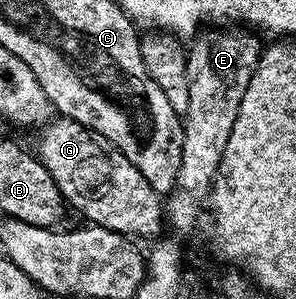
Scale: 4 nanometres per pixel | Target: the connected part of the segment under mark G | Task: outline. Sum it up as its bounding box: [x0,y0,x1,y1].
[38,117,164,237]

